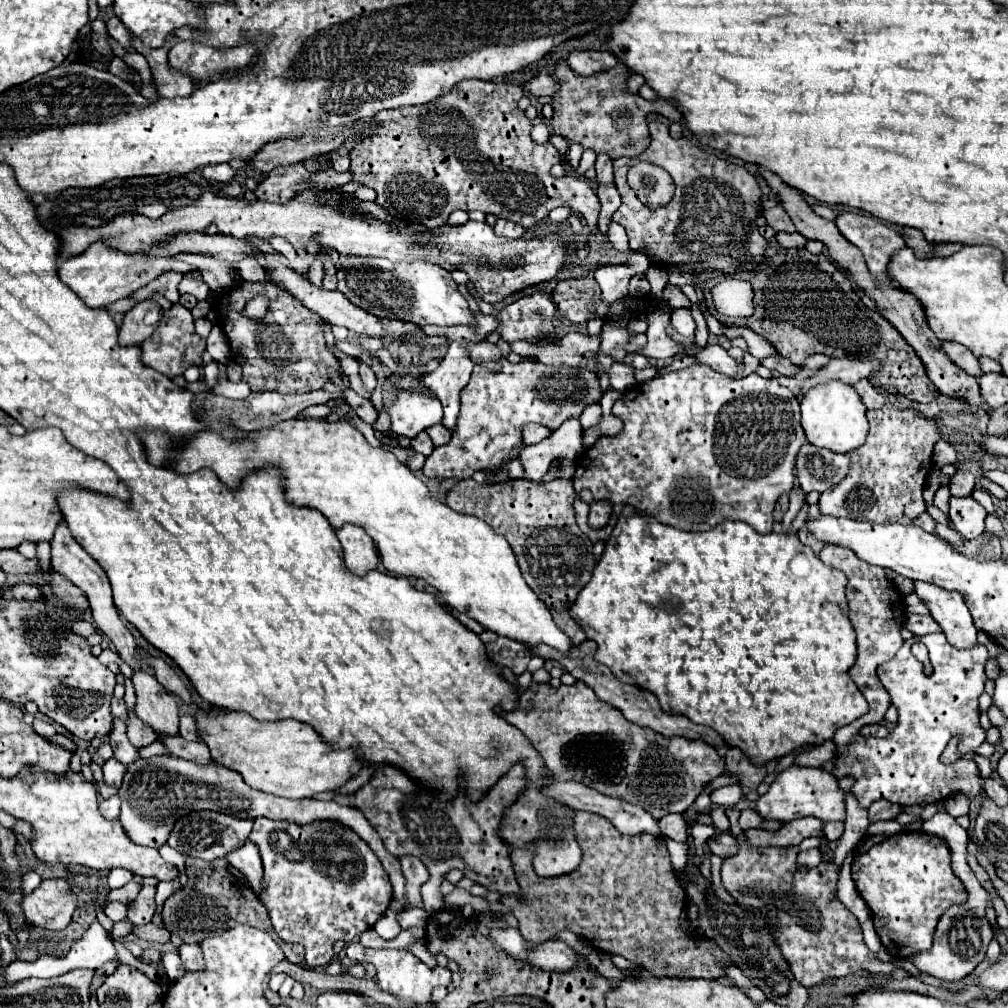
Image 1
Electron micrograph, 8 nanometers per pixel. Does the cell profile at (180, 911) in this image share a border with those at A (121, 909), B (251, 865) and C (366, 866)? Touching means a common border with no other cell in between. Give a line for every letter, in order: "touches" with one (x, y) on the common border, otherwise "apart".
A: apart
B: touches (253, 891)
C: touches (268, 915)

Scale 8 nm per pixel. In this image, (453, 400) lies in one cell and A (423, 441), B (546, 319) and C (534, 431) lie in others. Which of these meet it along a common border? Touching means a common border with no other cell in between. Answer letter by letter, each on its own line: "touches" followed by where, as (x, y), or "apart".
A: apart
B: touches (497, 321)
C: apart

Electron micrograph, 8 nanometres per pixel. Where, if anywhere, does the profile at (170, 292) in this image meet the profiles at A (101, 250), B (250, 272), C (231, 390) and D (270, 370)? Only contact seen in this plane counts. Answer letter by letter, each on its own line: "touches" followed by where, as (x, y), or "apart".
A: touches (149, 282)
B: apart
C: apart
D: apart

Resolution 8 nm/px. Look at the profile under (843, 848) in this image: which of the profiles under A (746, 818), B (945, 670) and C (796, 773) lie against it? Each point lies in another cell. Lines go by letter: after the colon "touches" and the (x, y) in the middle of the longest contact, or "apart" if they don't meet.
A: apart
B: touches (857, 800)
C: touches (844, 806)

